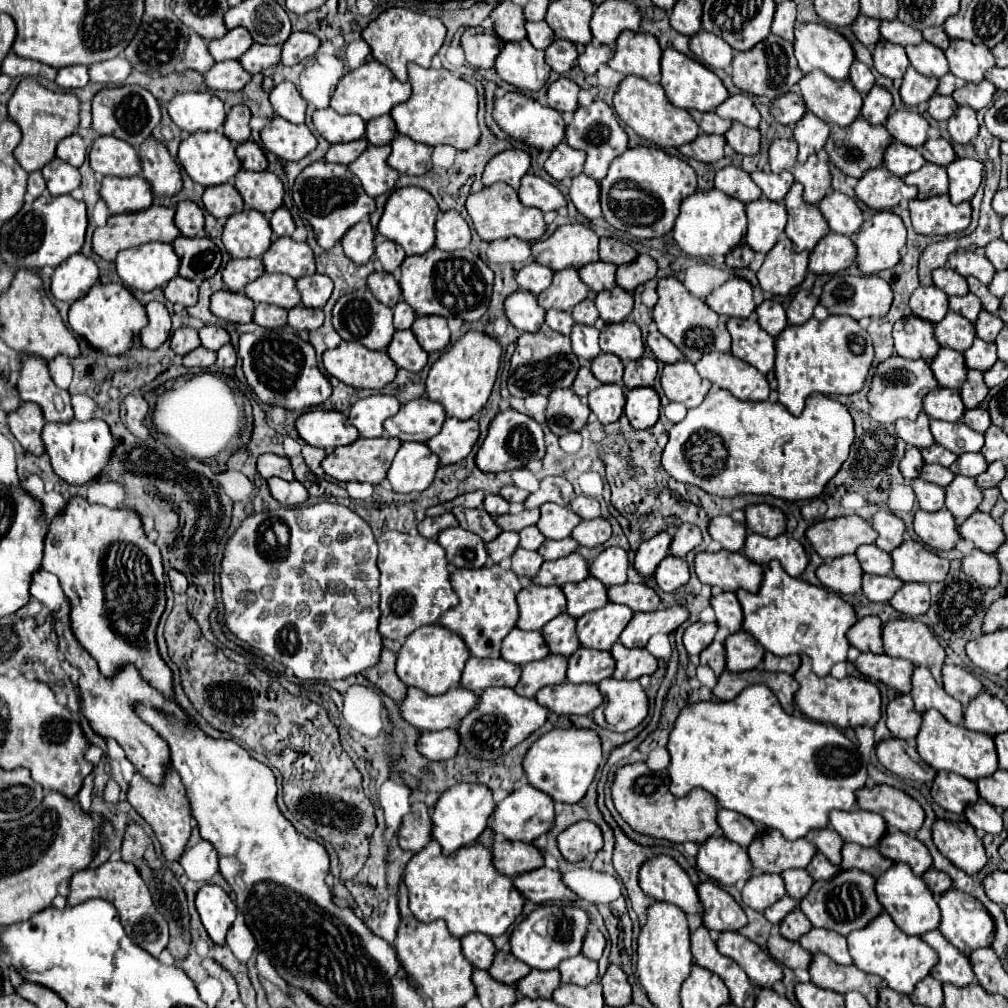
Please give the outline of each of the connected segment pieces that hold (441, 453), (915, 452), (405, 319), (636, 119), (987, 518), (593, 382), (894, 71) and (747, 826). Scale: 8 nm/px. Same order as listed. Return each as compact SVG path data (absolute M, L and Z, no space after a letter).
M447 417L443 429L433 439L429 439L427 445L433 453L437 453L441 465L449 465L465 459L471 453L477 439L479 439L477 419L471 417L461 421L461 419Z
M909 447L905 451L905 457L901 459L899 463L899 469L903 473L905 479L915 479L919 475L923 467L923 457L921 457L921 449L915 449L915 447Z
M399 301L393 307L393 325L395 325L395 329L409 329L413 321L415 321L415 311L405 301Z
M625 77L613 97L613 105L625 125L629 125L639 137L653 141L657 147L681 147L699 135L699 125L691 115L685 109L673 107L659 83L651 83L643 77Z
M975 511L963 523L959 527L959 533L963 539L973 541L975 547L985 553L995 553L999 549L999 545L1003 545L1003 541L1005 541L1005 533L1003 533L1001 525L989 513L981 513L981 511Z
M581 367L579 369L579 373L577 373L577 377L575 377L575 381L573 381L573 391L581 397L581 399L585 399L587 395L589 395L589 391L593 391L593 389L597 389L601 383L595 379L595 375L591 373L591 369L587 369L587 367Z
M879 39L879 43L875 45L873 61L875 61L875 69L889 79L901 79L905 75L905 69L909 67L905 49L885 39Z
M721 809L721 811L719 811L717 823L721 825L723 835L725 835L729 841L739 843L741 847L749 847L751 841L765 831L761 825L757 825L757 823L751 821L749 817L741 815L741 813L735 813L735 811L729 811L729 809Z

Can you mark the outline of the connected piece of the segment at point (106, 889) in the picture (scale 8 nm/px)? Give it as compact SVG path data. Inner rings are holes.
M107 861L95 869L83 869L77 871L73 877L73 881L69 883L69 895L67 895L67 905L79 905L85 903L89 899L105 899L109 903L115 905L115 909L119 911L121 917L121 925L125 927L125 933L147 953L151 953L153 957L159 957L159 953L167 947L169 941L169 931L167 931L167 921L163 919L163 915L157 911L157 907L153 905L151 893L145 885L145 881L141 879L139 871L125 861Z

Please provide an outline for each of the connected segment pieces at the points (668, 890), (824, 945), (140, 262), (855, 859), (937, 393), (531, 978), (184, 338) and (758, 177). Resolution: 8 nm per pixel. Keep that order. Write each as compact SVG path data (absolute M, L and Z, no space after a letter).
M657 855L639 867L639 887L649 897L673 903L685 913L701 915L703 911L689 875L669 855Z
M811 929L805 937L799 939L801 947L807 949L811 955L825 953L839 965L851 965L851 955L847 951L847 941L839 933L829 929Z
M145 243L141 247L121 251L115 267L127 287L153 291L177 277L179 257L167 243Z
M845 843L843 845L843 861L841 861L841 869L859 869L865 871L869 875L873 875L875 879L881 877L893 863L885 857L881 857L881 853L873 847L861 847L857 843Z
M937 387L925 397L923 409L931 419L941 419L941 421L957 421L965 413L965 405L959 391L945 387Z
M531 969L531 973L527 977L523 977L521 981L515 983L517 993L529 997L529 999L537 999L537 997L545 997L549 999L551 993L561 985L561 975L559 971L539 971L539 969Z
M181 327L181 329L173 331L173 335L171 335L171 349L177 355L187 355L189 351L193 351L199 345L201 343L199 343L199 337L197 337L197 331L195 329Z
M757 171L757 173L751 173L751 179L759 185L759 189L763 191L763 197L767 197L769 201L783 201L783 197L787 195L789 187L795 181L789 171L781 171L781 173Z

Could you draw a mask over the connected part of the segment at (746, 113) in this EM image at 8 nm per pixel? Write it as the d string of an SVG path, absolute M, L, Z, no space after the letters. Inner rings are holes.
M745 93L733 95L727 101L723 101L723 105L717 109L717 115L725 117L725 119L731 119L731 121L739 121L739 123L743 123L747 127L753 127L753 129L757 129L759 121L761 121L759 111L755 109L751 97L745 95Z

